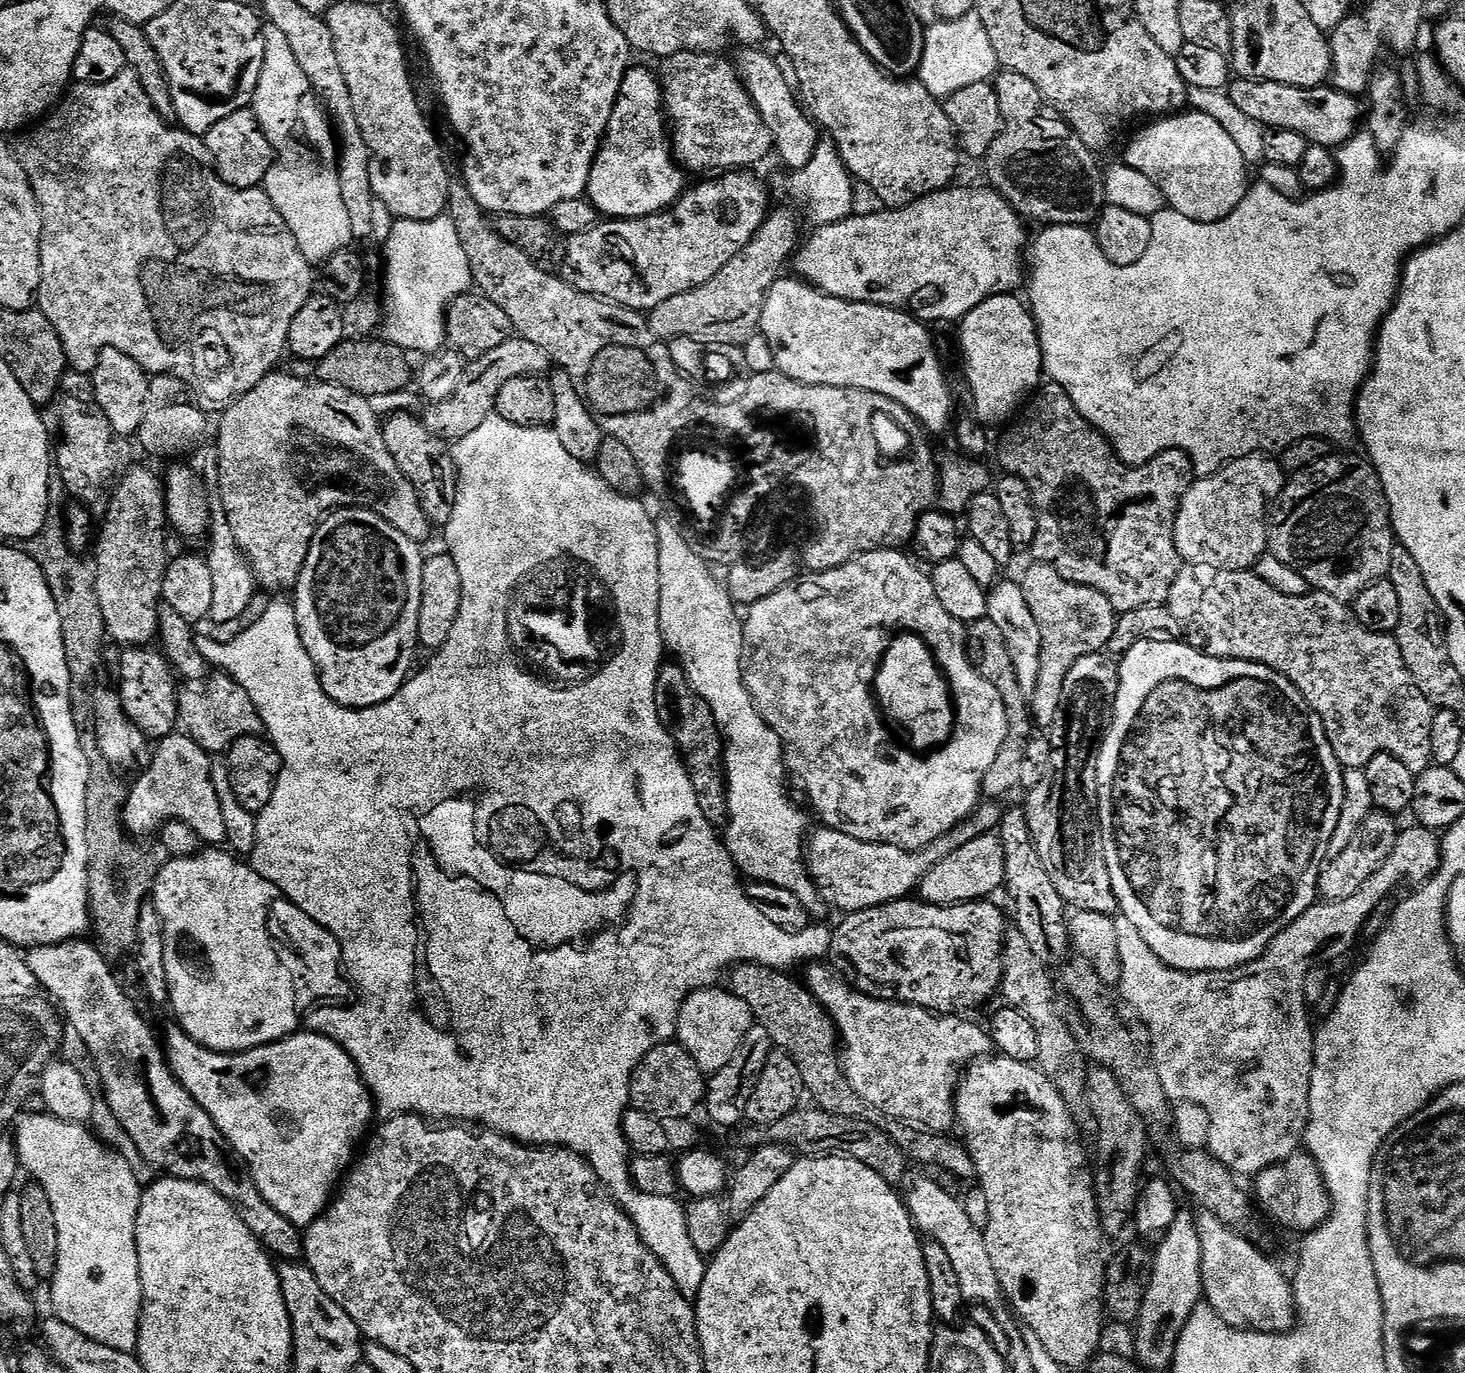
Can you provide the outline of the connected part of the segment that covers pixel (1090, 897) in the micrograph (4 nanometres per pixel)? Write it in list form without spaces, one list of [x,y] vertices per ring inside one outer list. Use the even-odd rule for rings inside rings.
[[[1095,652],[1074,662],[1070,674],[1066,674],[1066,686],[1062,686],[1058,718],[1050,729],[1050,774],[1027,793],[1028,804],[1023,805],[1038,858],[1042,858],[1042,866],[1046,866],[1050,882],[1058,886],[1065,905],[1078,912],[1107,916],[1112,916],[1118,905],[1102,846],[1096,767],[1104,733],[1116,708],[1119,685],[1120,669],[1111,655]]]

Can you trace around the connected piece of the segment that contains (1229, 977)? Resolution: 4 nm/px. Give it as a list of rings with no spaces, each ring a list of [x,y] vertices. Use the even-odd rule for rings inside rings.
[[[1419,826],[1411,827],[1406,829],[1405,832],[1403,829],[1397,835],[1394,848],[1390,850],[1386,862],[1382,862],[1382,866],[1378,866],[1378,870],[1374,870],[1374,874],[1370,874],[1370,878],[1366,878],[1366,882],[1362,882],[1362,887],[1354,894],[1350,894],[1350,898],[1324,900],[1313,904],[1293,924],[1283,928],[1256,959],[1225,972],[1183,972],[1177,968],[1166,966],[1160,961],[1158,954],[1154,954],[1154,950],[1150,950],[1150,946],[1146,946],[1146,938],[1142,938],[1142,934],[1138,934],[1138,930],[1134,927],[1134,922],[1130,922],[1130,918],[1120,914],[1114,919],[1118,954],[1122,957],[1122,974],[1118,985],[1118,991],[1121,993],[1119,995],[1126,1002],[1130,1002],[1130,1006],[1134,1006],[1134,1010],[1138,1010],[1142,1022],[1146,1022],[1146,1026],[1150,1030],[1152,1035],[1150,1055],[1152,1063],[1156,1065],[1158,1070],[1158,1078],[1162,1078],[1162,1090],[1166,1090],[1169,1101],[1181,1104],[1194,1102],[1198,1106],[1202,1106],[1206,1110],[1206,1114],[1210,1114],[1210,1138],[1208,1139],[1207,1151],[1211,1152],[1214,1158],[1218,1158],[1218,1162],[1222,1162],[1222,1166],[1226,1166],[1237,1177],[1245,1178],[1244,1176],[1249,1176],[1249,1178],[1255,1178],[1259,1176],[1262,1170],[1280,1164],[1287,1156],[1293,1155],[1301,1147],[1302,1141],[1305,1139],[1308,1131],[1308,1119],[1310,1118],[1310,1082],[1312,1081],[1312,1067],[1316,1057],[1316,1041],[1314,1039],[1314,1024],[1312,1028],[1311,1022],[1308,1021],[1310,1006],[1304,1001],[1304,979],[1315,964],[1324,964],[1329,962],[1328,960],[1336,960],[1339,956],[1346,955],[1355,946],[1360,932],[1362,936],[1362,933],[1367,929],[1368,919],[1381,911],[1380,903],[1399,884],[1408,883],[1412,884],[1408,886],[1419,886],[1425,884],[1430,877],[1436,874],[1440,866],[1441,837],[1433,829]]]

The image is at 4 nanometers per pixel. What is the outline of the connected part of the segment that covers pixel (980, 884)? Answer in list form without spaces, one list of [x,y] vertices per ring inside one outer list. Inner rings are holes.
[[[989,834],[974,838],[974,842],[966,842],[954,854],[942,858],[938,866],[934,866],[924,878],[920,880],[918,887],[919,899],[924,900],[927,904],[970,904],[978,900],[991,897],[991,892],[996,892],[1005,887],[1004,875],[1006,874],[1006,858],[1004,857],[1004,844],[1001,842],[999,835]]]

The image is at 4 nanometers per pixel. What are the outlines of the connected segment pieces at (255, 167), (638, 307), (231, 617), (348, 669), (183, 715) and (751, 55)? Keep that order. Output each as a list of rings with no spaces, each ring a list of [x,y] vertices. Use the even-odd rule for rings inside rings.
[[[251,107],[240,108],[234,114],[222,118],[203,137],[203,142],[212,156],[212,166],[222,182],[235,188],[259,188],[276,160],[276,151],[270,146],[256,113]]]
[[[728,170],[717,180],[708,180],[712,178],[704,178],[701,184],[696,184],[687,189],[684,195],[672,205],[671,208],[657,212],[655,216],[638,216],[626,220],[617,220],[615,218],[605,219],[598,222],[590,230],[586,230],[582,234],[574,234],[567,237],[566,243],[562,248],[562,260],[564,256],[564,272],[562,271],[562,279],[568,284],[573,284],[578,291],[585,292],[591,296],[598,296],[605,301],[621,304],[624,308],[632,308],[636,312],[647,314],[653,308],[662,306],[662,302],[666,302],[666,298],[674,298],[674,294],[686,294],[686,290],[694,290],[698,286],[702,286],[702,282],[710,282],[710,278],[714,278],[714,274],[718,274],[718,270],[722,270],[722,266],[726,266],[726,262],[730,262],[730,258],[734,258],[734,254],[738,254],[738,250],[742,250],[754,238],[754,234],[764,225],[768,219],[770,205],[768,205],[768,188],[753,173],[748,170]]]
[[[211,489],[208,495],[211,519],[208,527],[210,548],[206,551],[206,559],[213,575],[212,608],[208,618],[216,624],[230,624],[249,608],[255,592],[258,592],[258,585],[252,568],[238,546],[237,538],[234,537],[234,530],[230,527],[229,516],[225,512],[219,489]]]
[[[337,508],[329,512],[316,527],[308,557],[302,566],[300,579],[297,580],[294,589],[296,621],[302,634],[302,646],[306,646],[316,667],[316,673],[320,675],[322,690],[326,690],[328,697],[341,704],[343,708],[369,708],[386,702],[391,696],[396,695],[396,691],[401,688],[413,671],[416,647],[420,642],[418,610],[422,610],[422,566],[426,559],[425,553],[420,553],[420,548],[421,545],[417,541],[406,538],[402,530],[398,530],[390,522],[386,522],[386,518],[382,518],[376,512],[371,512],[368,508]]]
[[[212,674],[203,681],[204,692],[199,687],[188,686],[180,692],[179,723],[187,735],[194,737],[198,746],[202,746],[210,754],[224,754],[232,747],[238,738],[258,736],[264,732],[264,723],[254,706],[250,702],[250,694],[242,690],[232,676]]]
[[[756,46],[745,47],[743,51],[745,52],[741,54],[740,60],[738,59],[740,79],[743,80],[758,114],[762,114],[762,122],[773,134],[778,134],[774,140],[775,151],[778,156],[780,152],[781,158],[789,164],[789,169],[805,168],[812,160],[817,144],[822,140],[817,125],[802,107],[790,80],[788,85],[779,62],[774,57],[760,52],[764,50]]]

